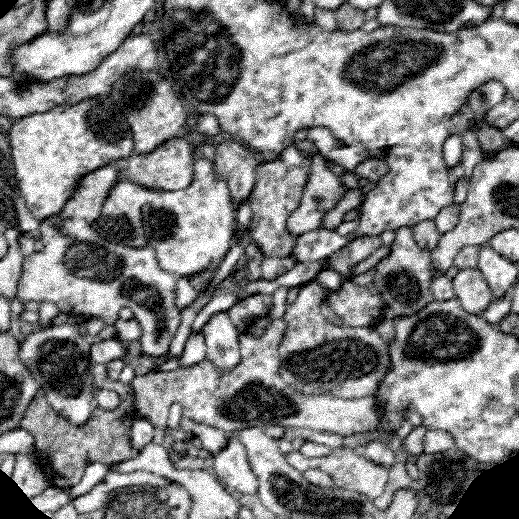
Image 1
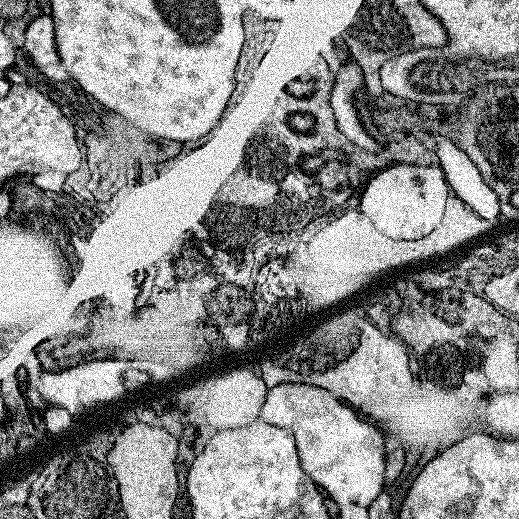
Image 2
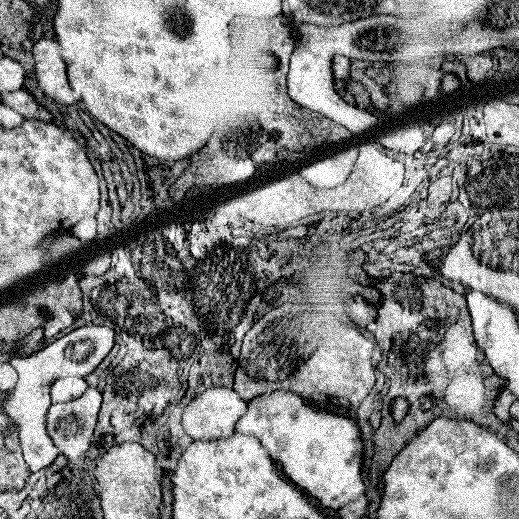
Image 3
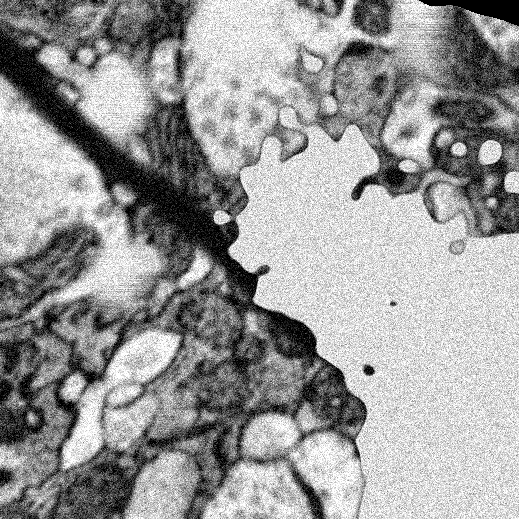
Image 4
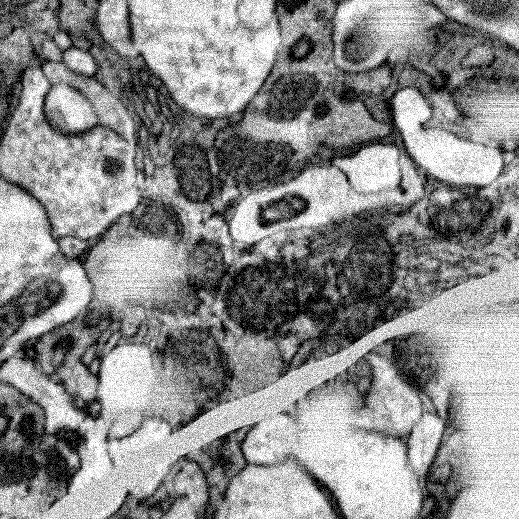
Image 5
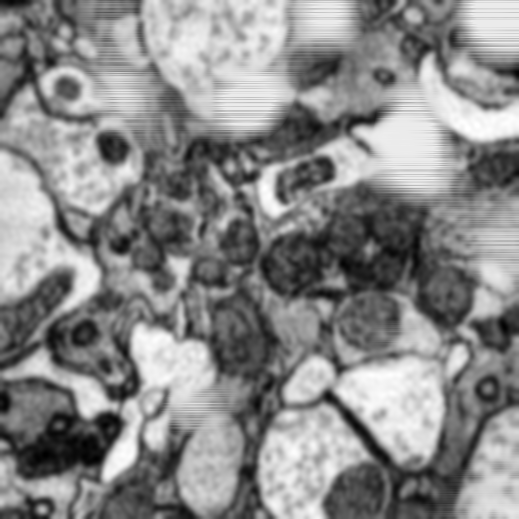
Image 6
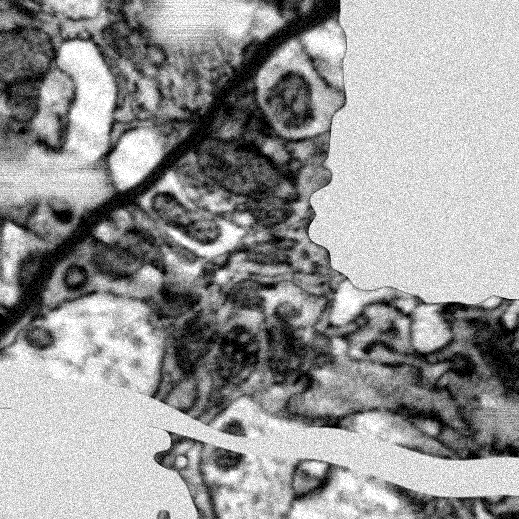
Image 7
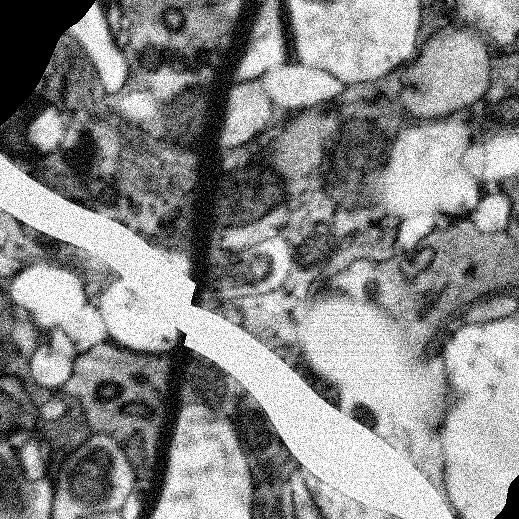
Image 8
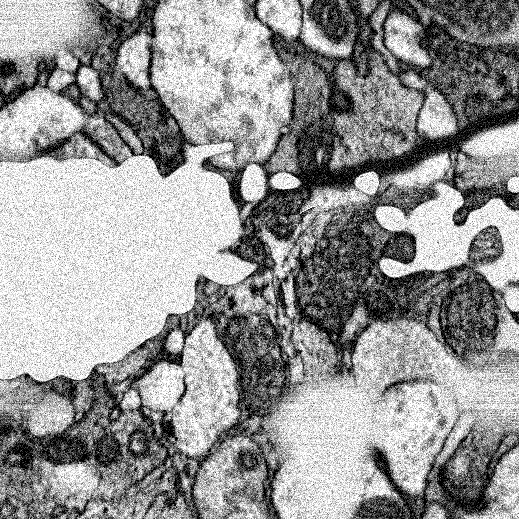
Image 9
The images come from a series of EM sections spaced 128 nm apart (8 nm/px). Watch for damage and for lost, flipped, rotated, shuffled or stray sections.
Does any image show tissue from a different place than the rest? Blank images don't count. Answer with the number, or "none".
1

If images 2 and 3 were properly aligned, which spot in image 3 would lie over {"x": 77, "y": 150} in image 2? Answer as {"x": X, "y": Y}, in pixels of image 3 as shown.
{"x": 94, "y": 188}

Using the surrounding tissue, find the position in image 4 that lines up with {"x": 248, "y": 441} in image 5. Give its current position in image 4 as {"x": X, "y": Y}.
{"x": 260, "y": 441}

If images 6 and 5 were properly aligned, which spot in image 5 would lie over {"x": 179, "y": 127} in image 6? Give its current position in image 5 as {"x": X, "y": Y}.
{"x": 171, "y": 118}

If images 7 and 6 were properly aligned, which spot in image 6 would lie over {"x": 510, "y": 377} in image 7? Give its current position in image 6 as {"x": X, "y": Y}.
{"x": 41, "y": 463}

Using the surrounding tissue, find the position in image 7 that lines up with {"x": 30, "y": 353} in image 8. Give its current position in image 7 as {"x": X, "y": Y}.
{"x": 38, "y": 117}

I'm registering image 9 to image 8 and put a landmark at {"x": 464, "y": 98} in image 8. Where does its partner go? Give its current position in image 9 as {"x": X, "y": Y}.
{"x": 196, "y": 473}

